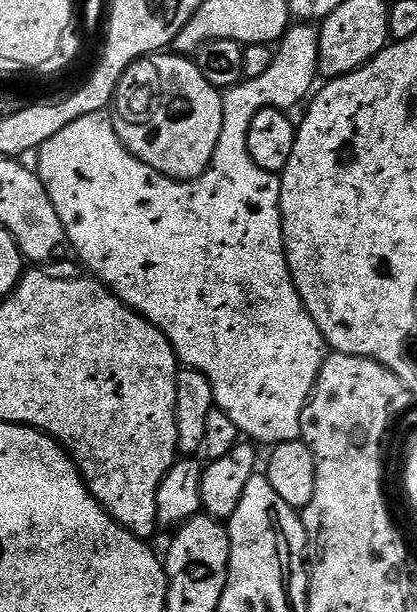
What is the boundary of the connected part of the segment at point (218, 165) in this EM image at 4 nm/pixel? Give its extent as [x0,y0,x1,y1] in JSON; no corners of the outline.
[37,23,325,447]

